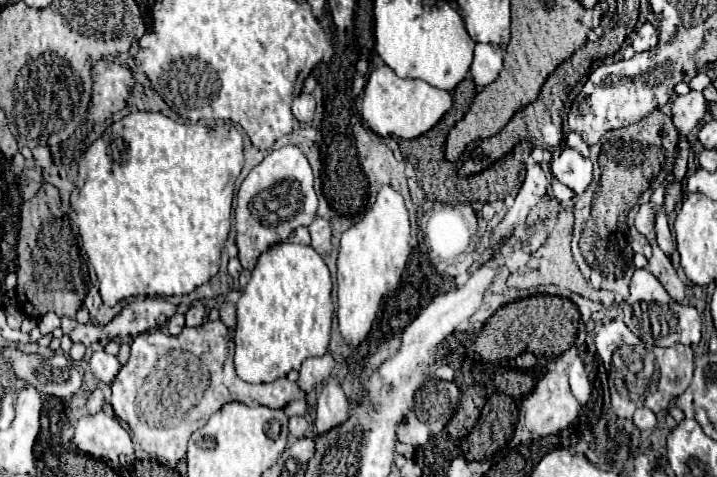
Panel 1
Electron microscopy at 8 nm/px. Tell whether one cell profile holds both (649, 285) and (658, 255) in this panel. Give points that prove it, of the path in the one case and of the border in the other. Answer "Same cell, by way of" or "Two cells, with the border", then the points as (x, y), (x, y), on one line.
Two cells, with the border (646, 268), (659, 279), (661, 285), (665, 287), (667, 293), (673, 299), (676, 299), (679, 303), (685, 302)

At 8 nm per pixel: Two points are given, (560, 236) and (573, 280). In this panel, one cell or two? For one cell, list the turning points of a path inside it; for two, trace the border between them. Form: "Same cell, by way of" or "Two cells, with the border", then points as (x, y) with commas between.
Same cell, by way of (561, 260)

